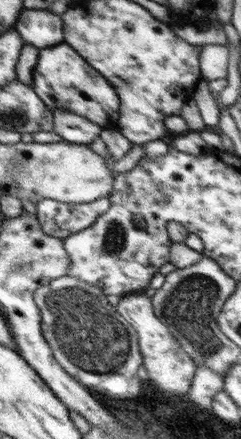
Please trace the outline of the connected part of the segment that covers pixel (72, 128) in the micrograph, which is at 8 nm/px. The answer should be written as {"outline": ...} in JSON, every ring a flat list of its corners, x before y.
{"outline":[[53,109,53,131,67,142,90,145,103,128,76,113,65,109]]}

